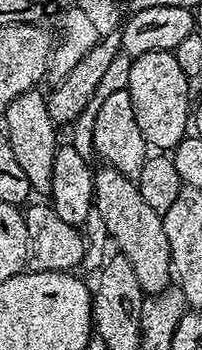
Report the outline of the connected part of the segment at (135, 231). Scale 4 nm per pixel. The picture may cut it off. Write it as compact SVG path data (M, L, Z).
M100 166L95 171L94 214L99 215L105 230L111 234L118 250L133 265L134 276L144 296L162 295L173 283L169 237L165 237L165 225L160 212L154 211L141 197L138 182L132 176L117 173L111 167Z

